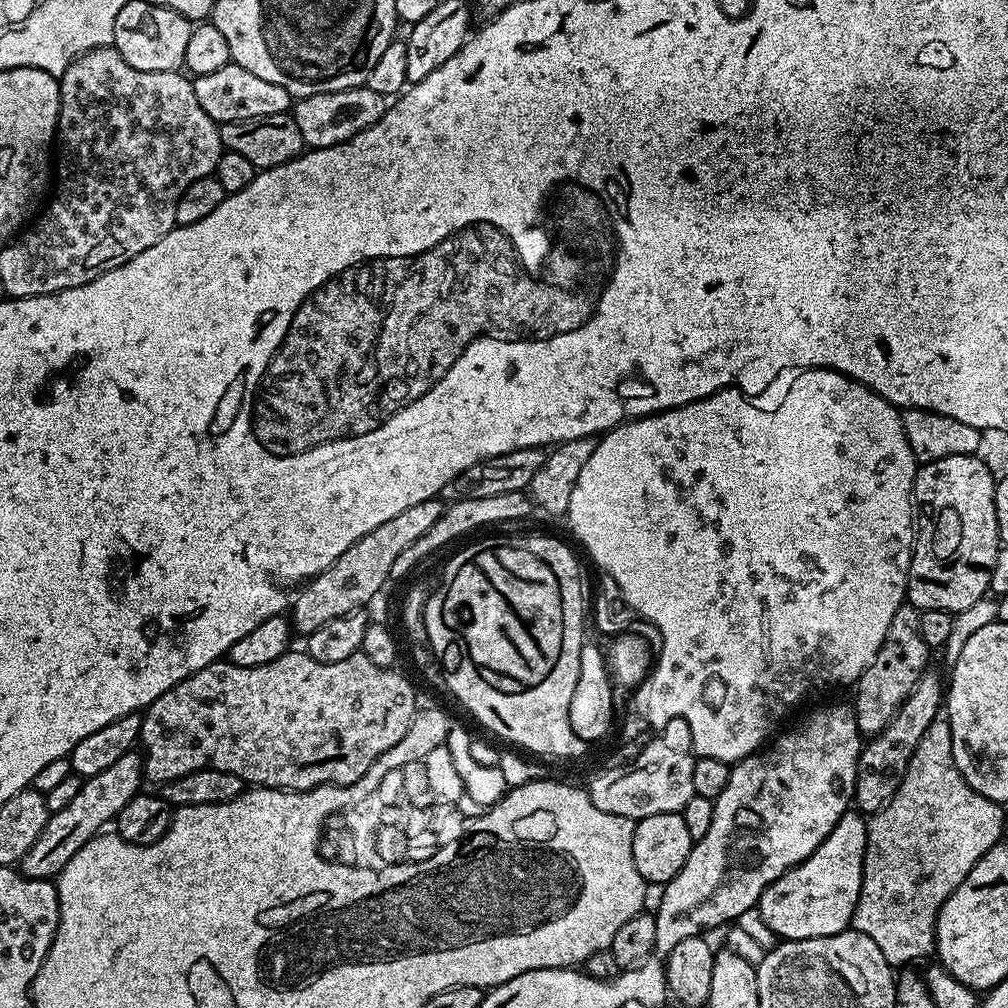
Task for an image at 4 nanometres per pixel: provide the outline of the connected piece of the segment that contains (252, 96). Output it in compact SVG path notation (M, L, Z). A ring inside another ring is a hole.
M229 62L222 70L214 70L214 74L202 74L192 80L194 94L198 97L198 106L206 110L206 114L215 120L217 125L239 120L266 118L270 114L282 114L293 107L294 98L282 86L274 86L274 82L265 82L250 74L250 70L242 70L242 66Z

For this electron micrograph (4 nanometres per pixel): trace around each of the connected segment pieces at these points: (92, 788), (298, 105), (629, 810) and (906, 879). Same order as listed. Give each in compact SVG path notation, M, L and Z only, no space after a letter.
M136 750L122 754L122 758L102 770L102 774L87 777L70 803L49 815L46 830L42 830L38 842L30 846L20 861L19 871L39 880L52 880L59 876L66 862L70 862L70 858L74 858L74 854L78 854L86 842L90 842L101 830L107 829L104 828L107 824L109 827L115 821L122 806L126 806L126 802L130 802L141 791L140 783L145 783L145 780L144 758Z
M365 86L297 99L290 115L294 122L298 122L298 131L302 133L309 149L329 148L335 144L344 144L362 134L362 130L372 128L374 122L381 120L389 107L389 101L382 94L374 94L374 90Z
M672 716L666 726L659 729L658 734L653 735L648 745L638 754L632 763L627 765L620 773L600 772L592 780L592 785L587 785L588 796L598 806L598 810L606 810L606 814L614 814L631 820L650 818L650 814L670 814L671 812L683 813L686 802L696 795L694 790L694 766L697 757L692 750L690 738L690 726L680 716Z
M936 715L926 726L914 758L890 802L868 820L868 841L864 847L864 877L860 901L852 915L851 927L866 934L882 950L882 958L893 966L908 966L911 960L932 956L936 951L936 915L946 898L962 886L966 874L995 844L1001 843L1004 812L999 803L971 788L954 762L952 735L947 715Z

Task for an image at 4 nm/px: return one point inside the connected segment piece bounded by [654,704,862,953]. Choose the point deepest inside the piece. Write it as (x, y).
(780, 804)

